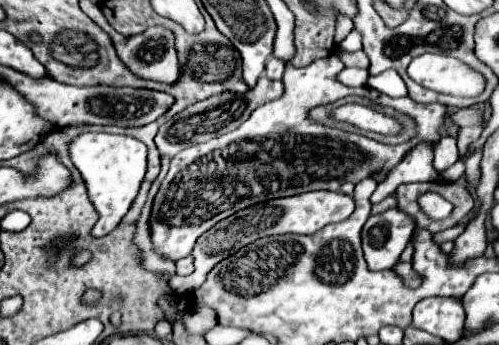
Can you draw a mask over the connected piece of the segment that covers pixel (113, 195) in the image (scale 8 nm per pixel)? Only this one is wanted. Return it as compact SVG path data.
M80 133L68 145L68 155L74 167L80 171L82 181L88 191L88 199L100 215L91 230L94 237L110 233L110 225L120 225L122 217L128 213L134 197L140 191L140 183L146 175L146 155L148 149L142 141L128 135L110 135L110 133Z

